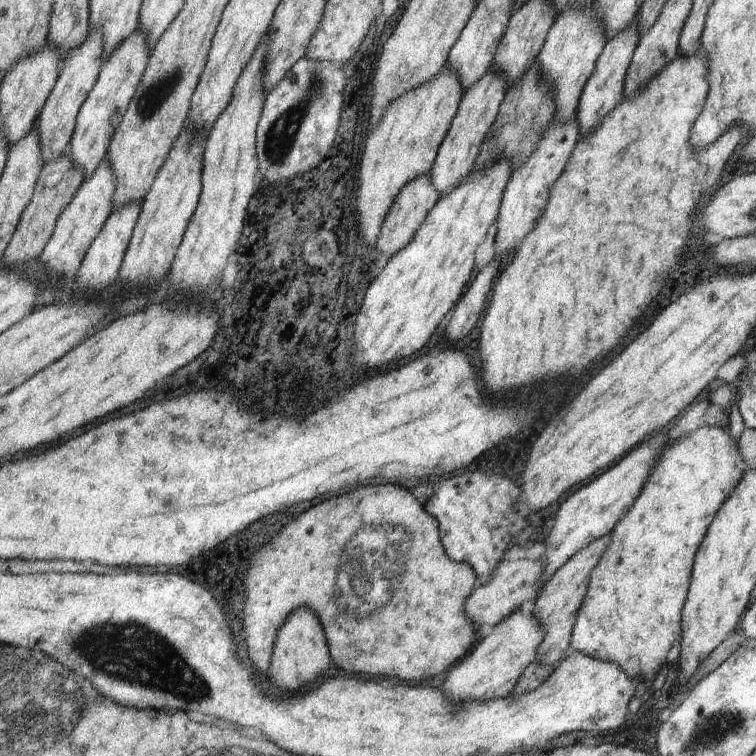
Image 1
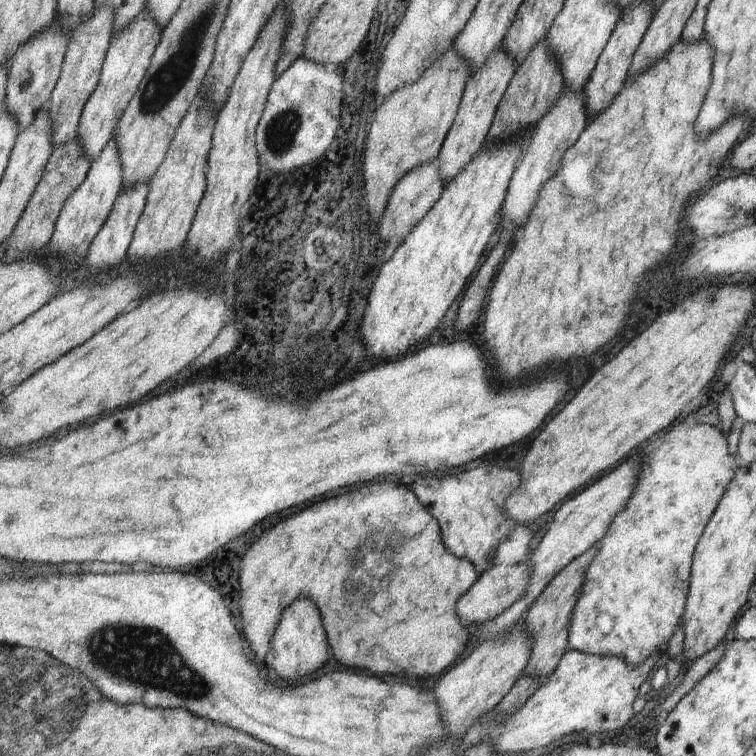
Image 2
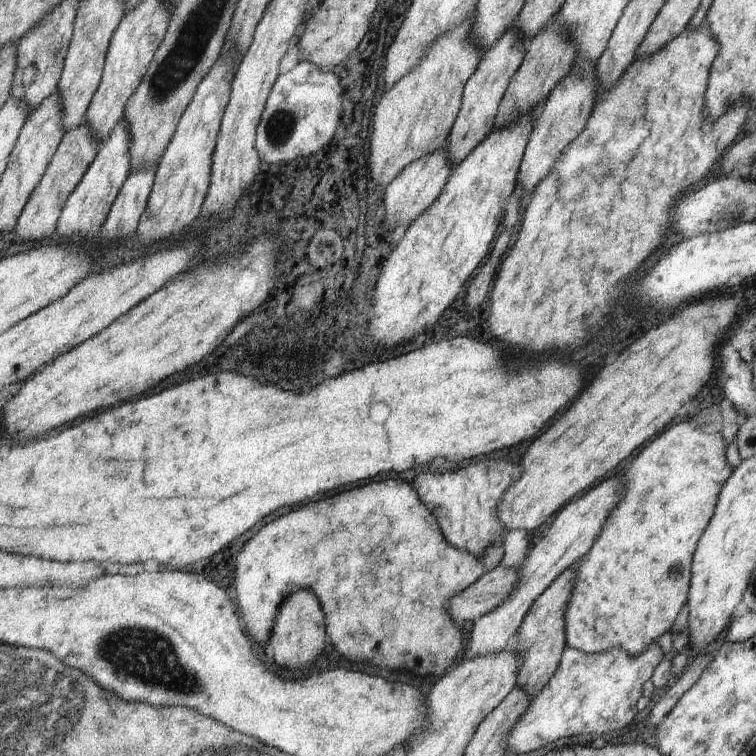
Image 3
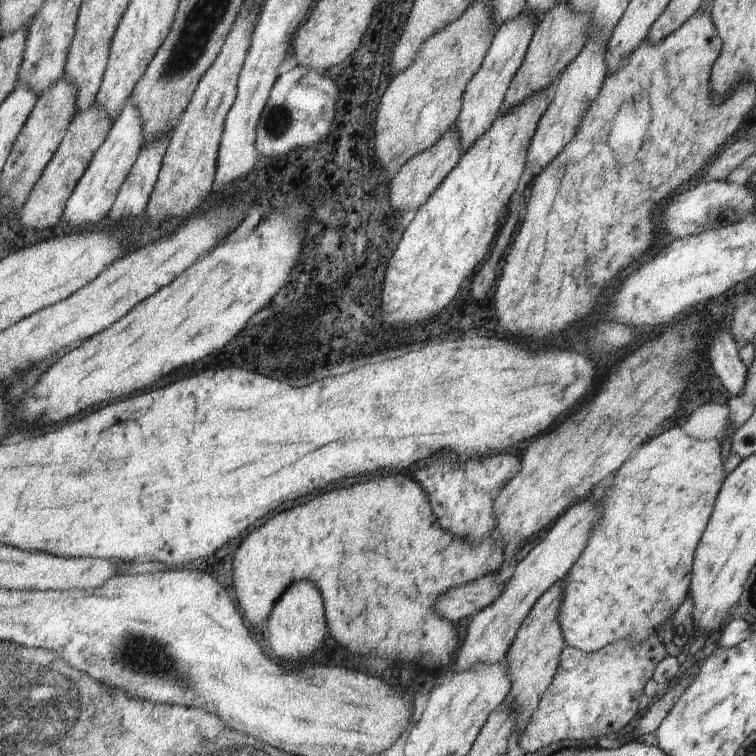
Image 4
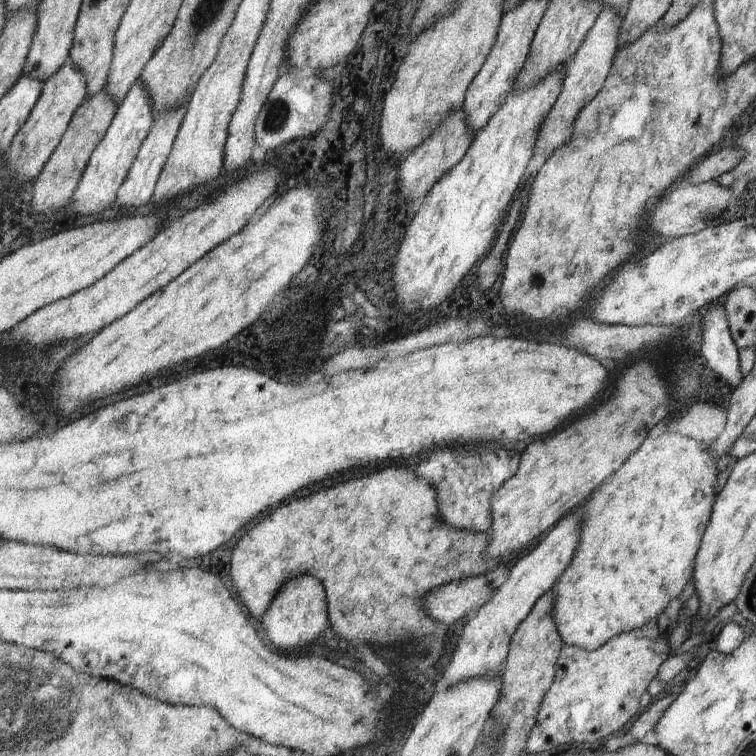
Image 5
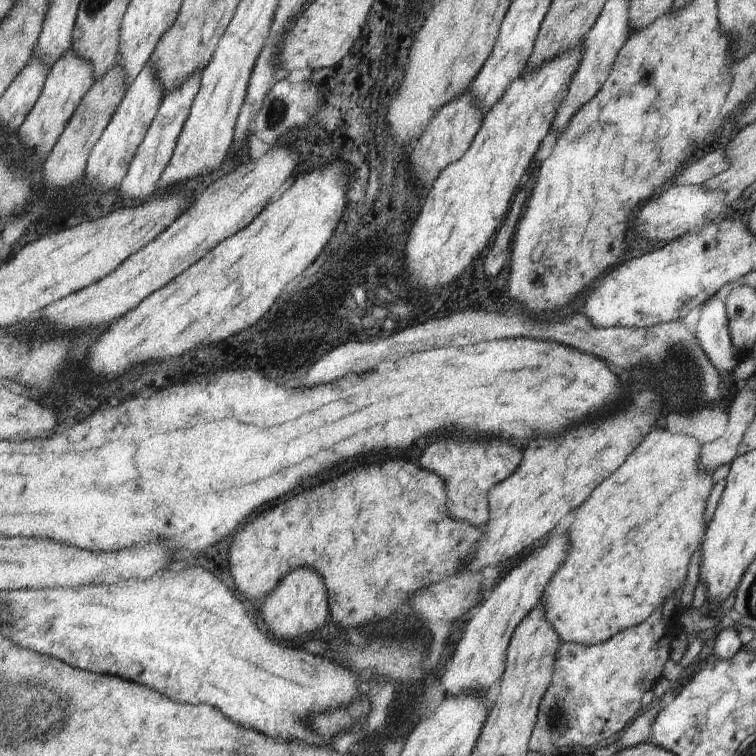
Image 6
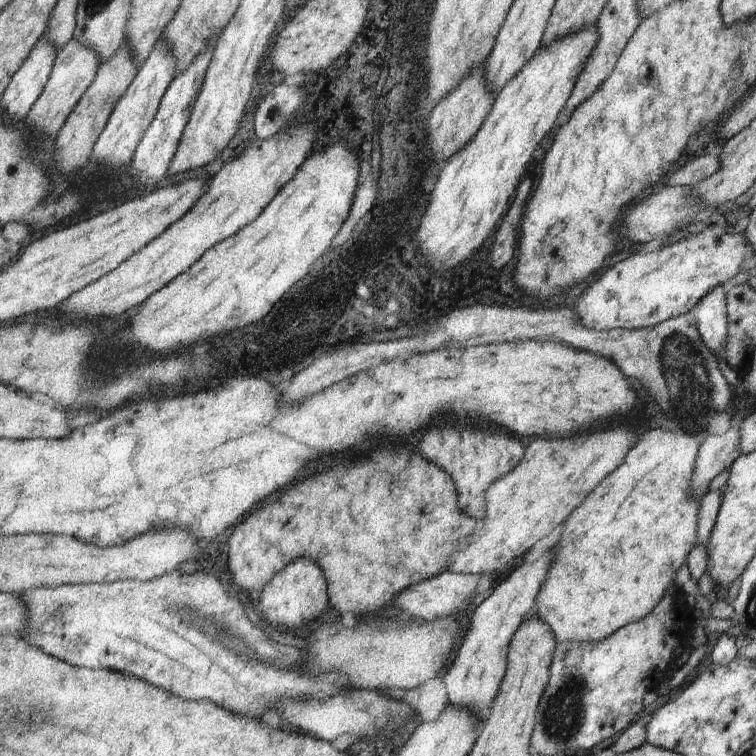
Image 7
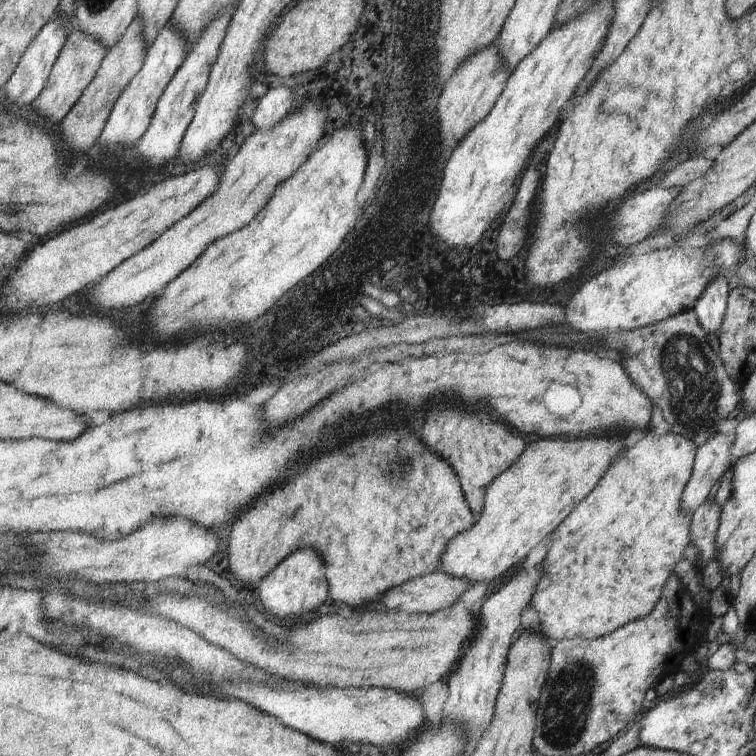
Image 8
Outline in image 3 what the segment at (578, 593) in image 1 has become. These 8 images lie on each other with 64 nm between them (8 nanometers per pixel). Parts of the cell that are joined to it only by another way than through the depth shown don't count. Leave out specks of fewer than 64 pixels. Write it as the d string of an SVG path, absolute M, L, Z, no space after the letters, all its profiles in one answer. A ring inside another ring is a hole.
M579 560L559 574L543 590L541 596L530 606L530 610L513 640L512 649L521 654L515 686L521 688L529 696L529 702L539 694L539 690L547 684L547 681L557 672L558 665L561 664L561 654L563 649L566 648L564 616L569 598L571 598L571 592L575 588L575 568L577 568L577 564L579 564Z

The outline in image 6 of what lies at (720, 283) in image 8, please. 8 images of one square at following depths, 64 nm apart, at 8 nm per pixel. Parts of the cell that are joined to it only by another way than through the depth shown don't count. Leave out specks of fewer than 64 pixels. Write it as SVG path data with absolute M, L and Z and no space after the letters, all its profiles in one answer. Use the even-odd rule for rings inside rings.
M716 295L701 305L694 335L711 366L722 375L731 376L738 359L728 334L725 305Z

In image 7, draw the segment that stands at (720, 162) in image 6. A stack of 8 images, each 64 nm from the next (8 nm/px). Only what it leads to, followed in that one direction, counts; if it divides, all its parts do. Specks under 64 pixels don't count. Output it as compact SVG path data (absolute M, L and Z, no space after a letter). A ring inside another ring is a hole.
M701 149L698 155L692 157L681 168L677 168L675 172L671 172L671 176L665 180L665 185L691 186L715 174L716 170L719 170L717 158Z

